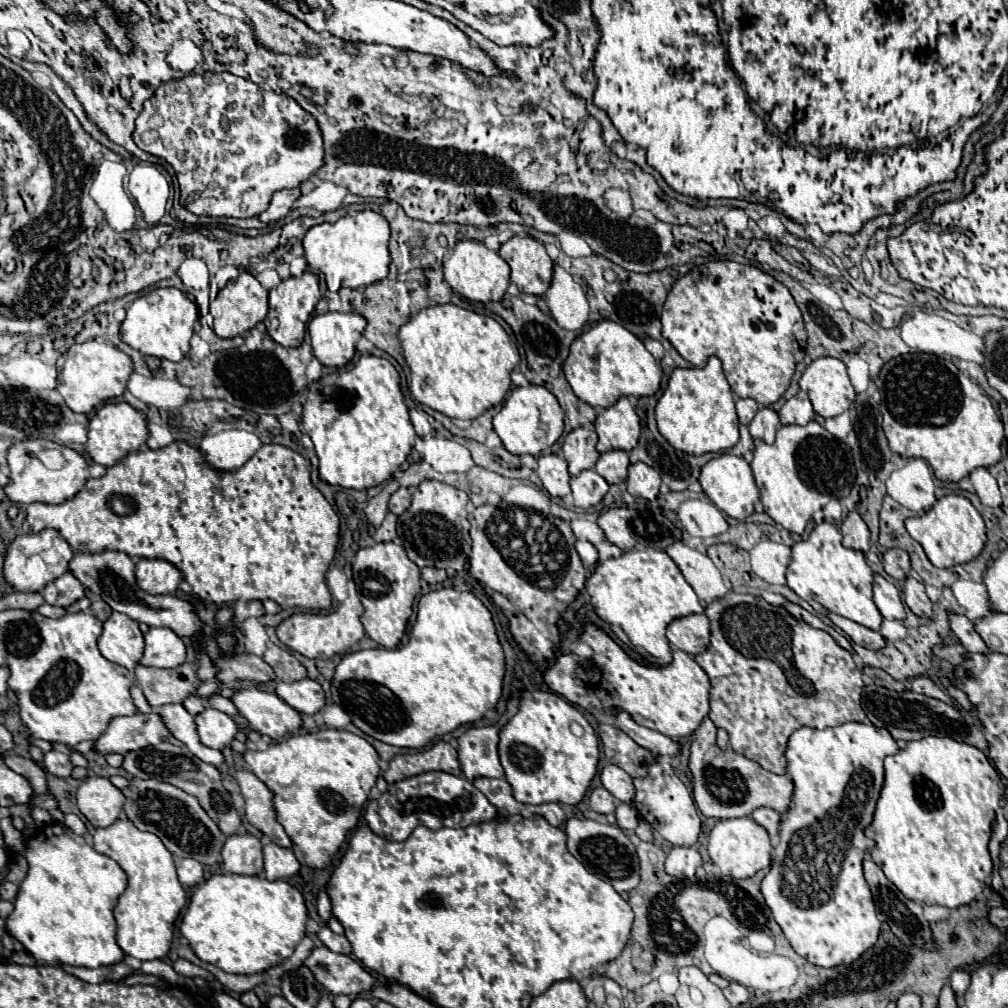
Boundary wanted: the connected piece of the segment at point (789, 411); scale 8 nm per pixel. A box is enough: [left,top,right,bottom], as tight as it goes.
[778,396,814,426]

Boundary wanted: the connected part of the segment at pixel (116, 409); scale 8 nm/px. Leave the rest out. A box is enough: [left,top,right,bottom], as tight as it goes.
[84,402,148,468]

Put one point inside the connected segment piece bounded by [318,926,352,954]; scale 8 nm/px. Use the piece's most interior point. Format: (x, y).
(336, 943)

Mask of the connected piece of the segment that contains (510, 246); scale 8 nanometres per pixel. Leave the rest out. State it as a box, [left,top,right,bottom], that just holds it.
[500,236,554,296]

